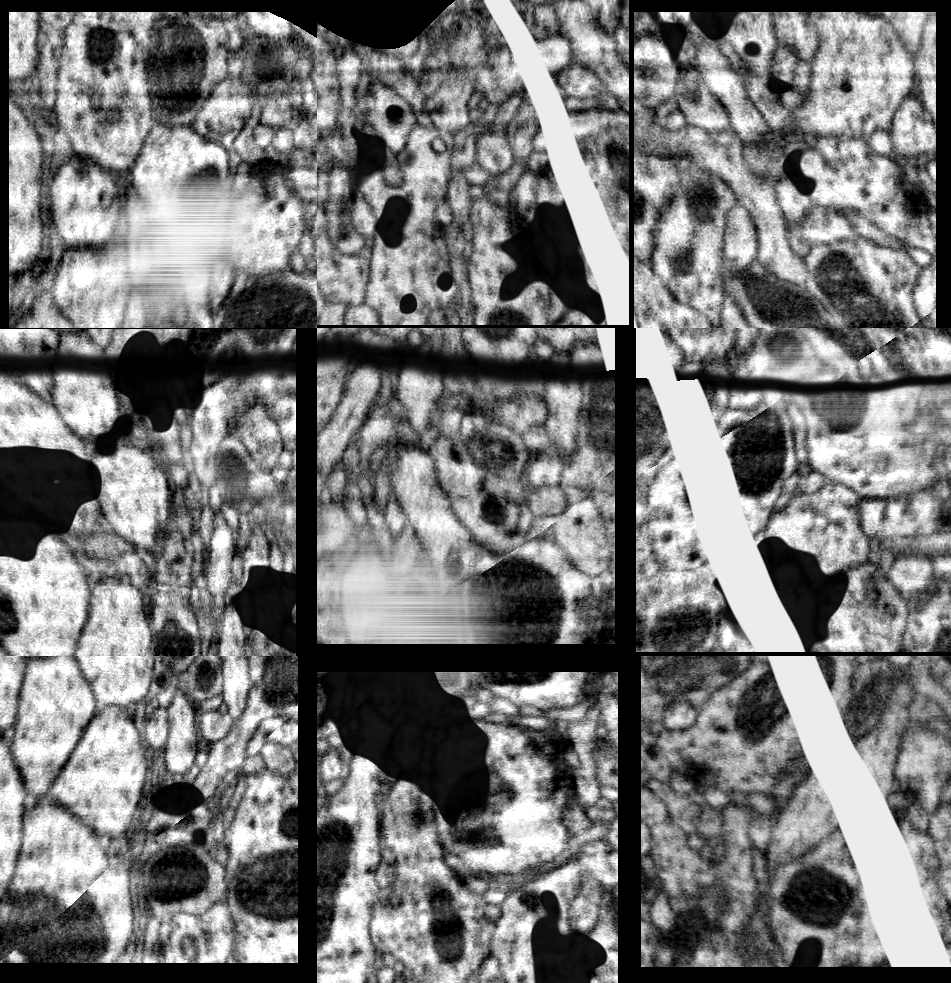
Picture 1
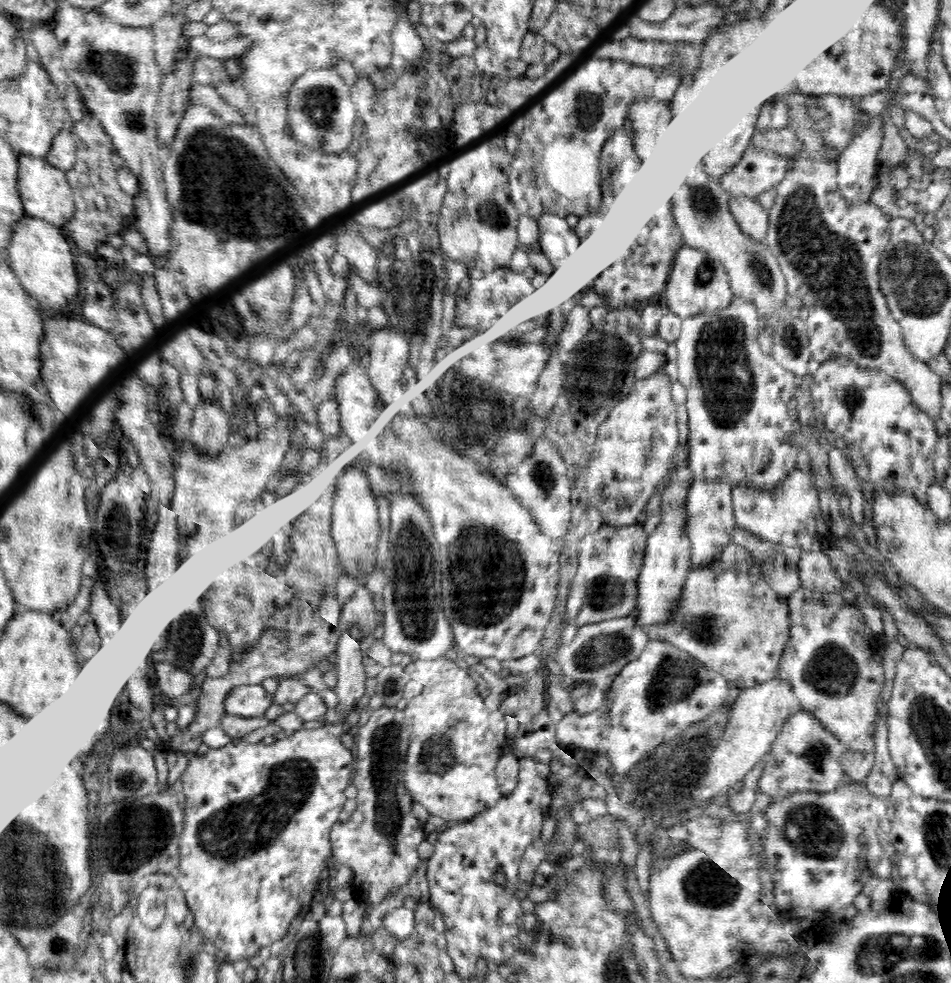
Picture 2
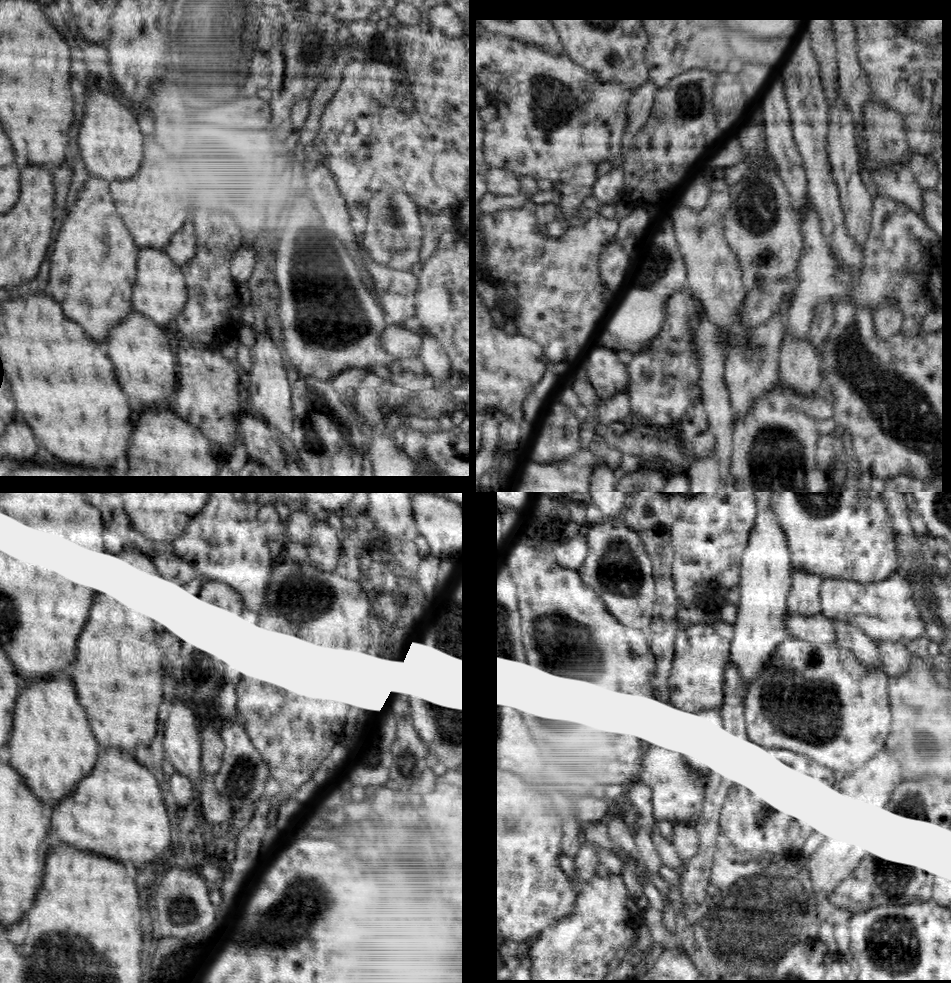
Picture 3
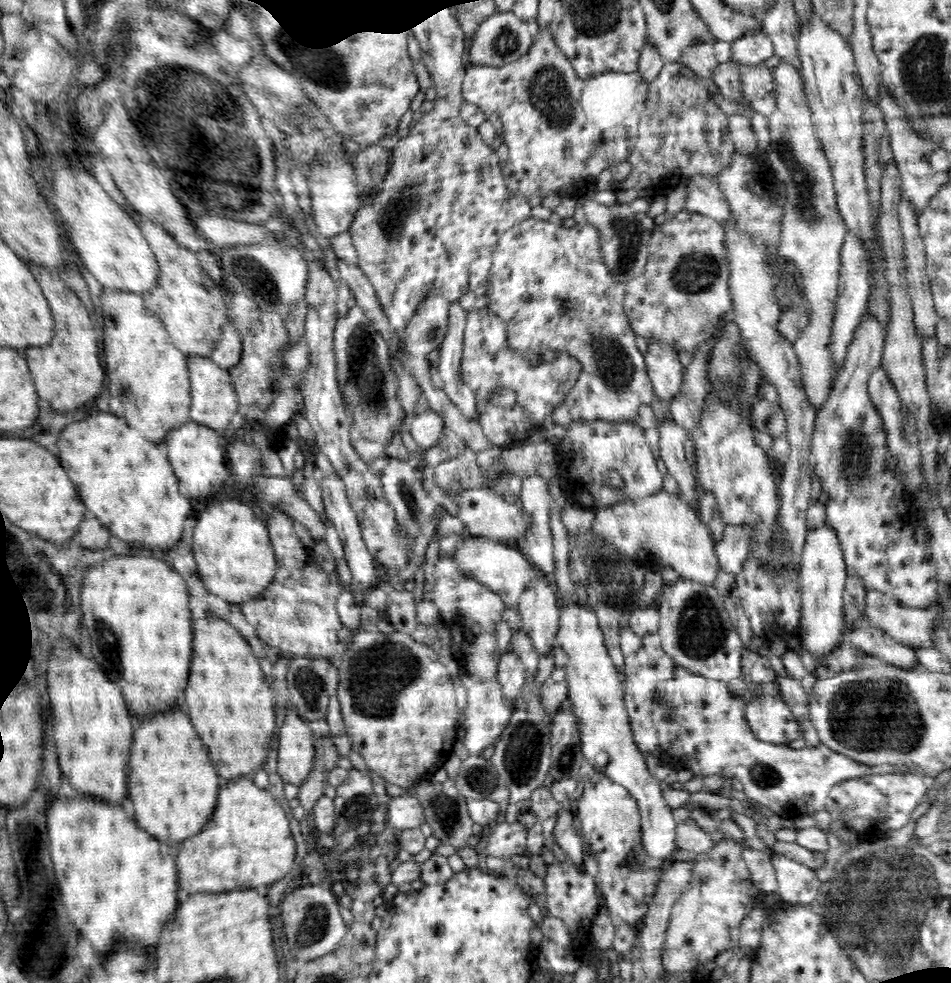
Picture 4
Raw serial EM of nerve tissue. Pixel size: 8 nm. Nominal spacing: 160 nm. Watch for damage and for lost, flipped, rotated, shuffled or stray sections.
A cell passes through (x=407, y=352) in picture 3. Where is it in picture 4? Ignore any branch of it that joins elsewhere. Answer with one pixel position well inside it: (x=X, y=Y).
(x=428, y=429)

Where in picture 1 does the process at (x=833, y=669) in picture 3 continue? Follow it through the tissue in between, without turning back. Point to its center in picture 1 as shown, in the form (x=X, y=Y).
(x=860, y=615)

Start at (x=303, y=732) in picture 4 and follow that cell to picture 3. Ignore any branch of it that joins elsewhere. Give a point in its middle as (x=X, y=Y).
(x=182, y=738)

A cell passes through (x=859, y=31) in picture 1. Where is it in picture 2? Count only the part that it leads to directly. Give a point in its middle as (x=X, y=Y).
(x=859, y=41)

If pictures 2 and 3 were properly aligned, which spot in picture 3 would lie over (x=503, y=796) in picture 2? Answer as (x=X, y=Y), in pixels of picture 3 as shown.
(x=585, y=909)

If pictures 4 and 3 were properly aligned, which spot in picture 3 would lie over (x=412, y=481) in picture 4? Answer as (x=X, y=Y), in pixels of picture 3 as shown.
(x=356, y=397)

